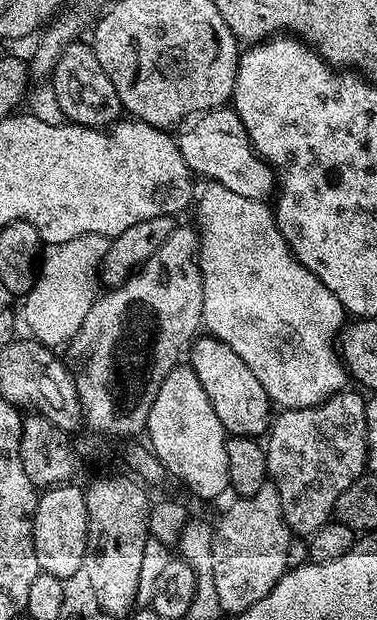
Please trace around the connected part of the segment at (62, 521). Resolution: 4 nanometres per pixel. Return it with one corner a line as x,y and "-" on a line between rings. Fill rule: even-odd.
75,482
46,489
38,497
33,522
33,546
37,550
39,571
53,574
64,582
70,576
83,572
83,559
87,545
87,497

